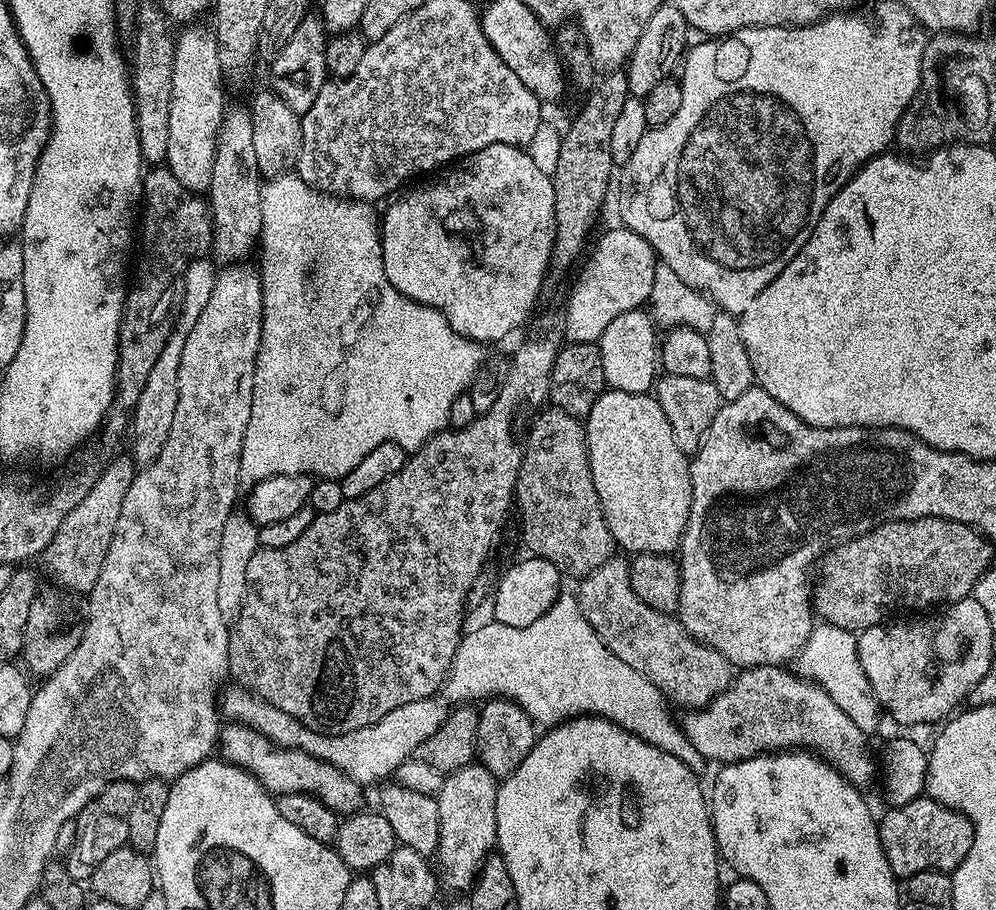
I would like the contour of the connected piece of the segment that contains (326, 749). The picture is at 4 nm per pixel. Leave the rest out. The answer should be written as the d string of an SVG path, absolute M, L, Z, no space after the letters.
M239 686L231 687L225 687L218 700L218 708L225 721L243 722L249 728L254 728L268 737L273 745L296 748L299 752L325 760L327 764L333 764L354 783L361 786L369 786L368 784L374 783L375 780L385 781L395 773L398 766L402 766L402 762L413 759L418 746L422 746L422 742L426 742L426 738L430 738L430 734L434 734L438 726L442 726L449 713L449 709L436 698L406 702L406 706L398 706L398 710L390 710L390 714L378 718L378 722L370 726L362 726L346 734L325 736L323 732L315 732L302 726L302 722L290 718L290 714L282 714L278 706L270 706L260 697L253 696L248 689Z

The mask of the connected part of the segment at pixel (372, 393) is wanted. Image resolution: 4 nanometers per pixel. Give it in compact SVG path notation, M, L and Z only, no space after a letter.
M292 170L282 173L281 176L265 179L261 183L260 205L262 206L262 230L260 231L260 239L258 241L258 257L260 256L258 271L260 281L262 282L262 306L264 307L264 313L262 314L262 338L260 339L260 349L258 350L256 369L254 370L254 390L252 391L252 401L250 402L250 422L246 422L246 434L242 438L242 454L240 455L241 481L245 485L251 486L257 484L260 480L265 480L278 474L302 474L303 476L309 475L313 478L340 480L346 474L350 474L350 470L354 470L354 466L358 466L358 462L362 462L362 458L366 458L366 454L370 454L370 450L374 450L374 446L382 446L382 442L394 442L406 450L415 450L422 447L431 436L437 436L439 432L445 431L449 427L450 408L454 406L454 402L458 397L465 395L471 389L472 381L480 373L480 365L486 359L486 348L485 345L479 344L477 340L466 338L462 334L455 332L454 329L449 328L448 320L440 309L414 302L410 298L406 298L390 284L384 273L382 242L380 241L381 213L379 211L375 212L372 209L375 207L369 201L349 200L327 192L321 192L318 188L312 188L299 174Z

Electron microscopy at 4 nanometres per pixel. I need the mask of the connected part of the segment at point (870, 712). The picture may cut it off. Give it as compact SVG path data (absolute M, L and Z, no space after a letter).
M817 623L812 629L806 646L794 661L796 675L806 680L813 680L858 726L858 730L872 734L880 724L882 709L880 700L870 686L870 678L866 678L866 670L862 670L862 662L858 658L858 636L855 632L847 632L833 624Z

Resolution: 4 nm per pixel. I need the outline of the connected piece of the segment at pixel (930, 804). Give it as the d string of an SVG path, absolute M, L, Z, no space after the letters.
M927 794L906 806L889 807L887 811L878 820L880 841L890 862L890 870L897 878L922 874L922 870L951 874L964 861L966 854L970 854L970 846L974 846L974 826L970 818L942 806Z

